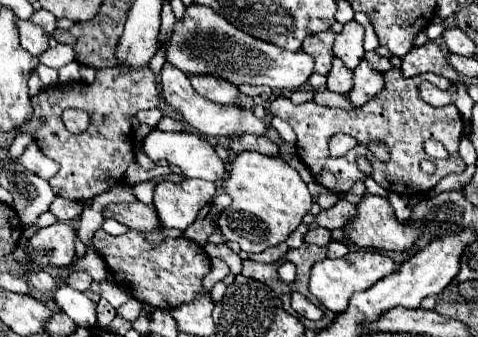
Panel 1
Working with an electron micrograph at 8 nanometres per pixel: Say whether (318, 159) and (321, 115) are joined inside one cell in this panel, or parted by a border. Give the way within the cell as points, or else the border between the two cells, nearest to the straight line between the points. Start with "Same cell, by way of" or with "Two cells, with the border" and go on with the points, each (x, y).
Same cell, by way of (321, 137)

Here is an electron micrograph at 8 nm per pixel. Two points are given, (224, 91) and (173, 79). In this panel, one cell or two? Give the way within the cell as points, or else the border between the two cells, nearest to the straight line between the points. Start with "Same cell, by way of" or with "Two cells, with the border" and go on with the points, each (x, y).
Two cells, with the border (188, 77), (191, 86), (201, 96), (217, 104), (231, 105), (239, 102)

